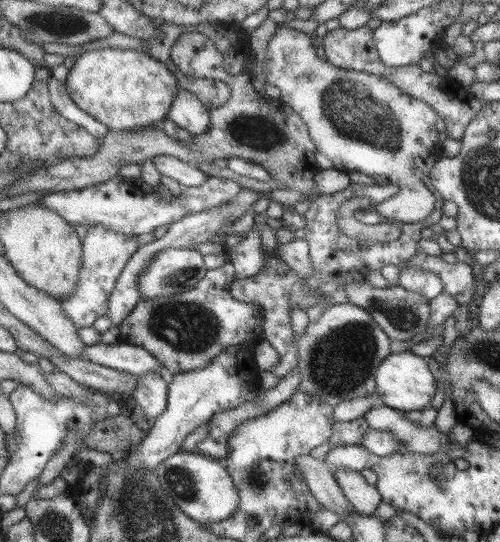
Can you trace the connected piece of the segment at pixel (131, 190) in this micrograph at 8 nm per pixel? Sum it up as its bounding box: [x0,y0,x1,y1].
[37,175,241,236]

